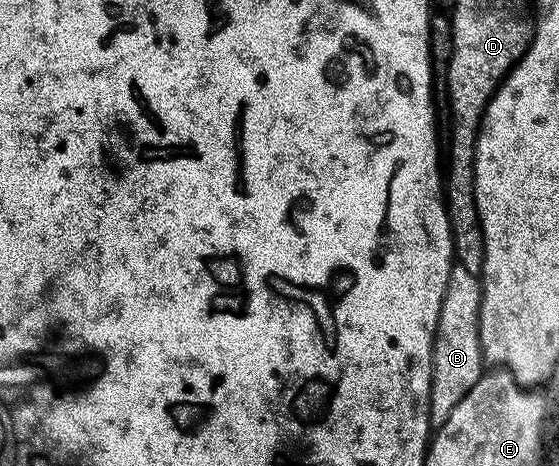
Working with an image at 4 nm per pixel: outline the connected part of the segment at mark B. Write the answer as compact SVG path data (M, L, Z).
M457 263L449 274L440 319L433 343L432 389L429 395L429 415L433 428L440 428L451 416L451 410L463 400L484 374L482 345L479 343L478 315L482 303L482 284L479 276Z

